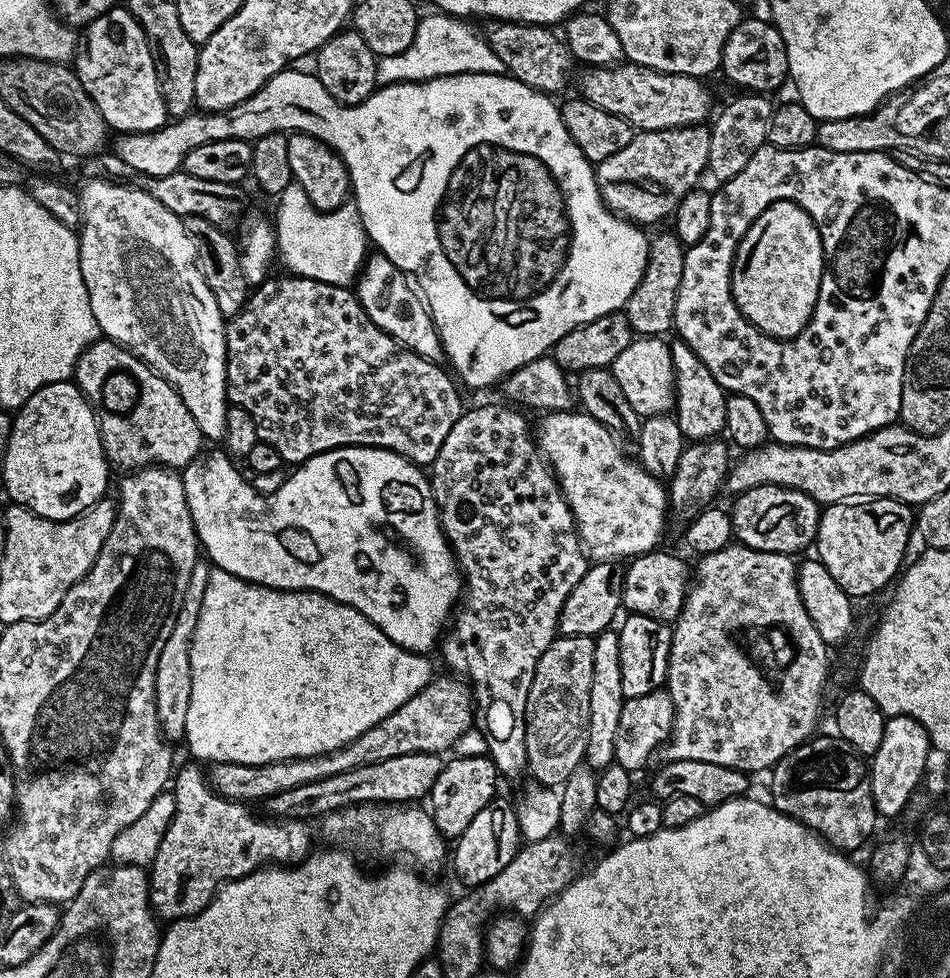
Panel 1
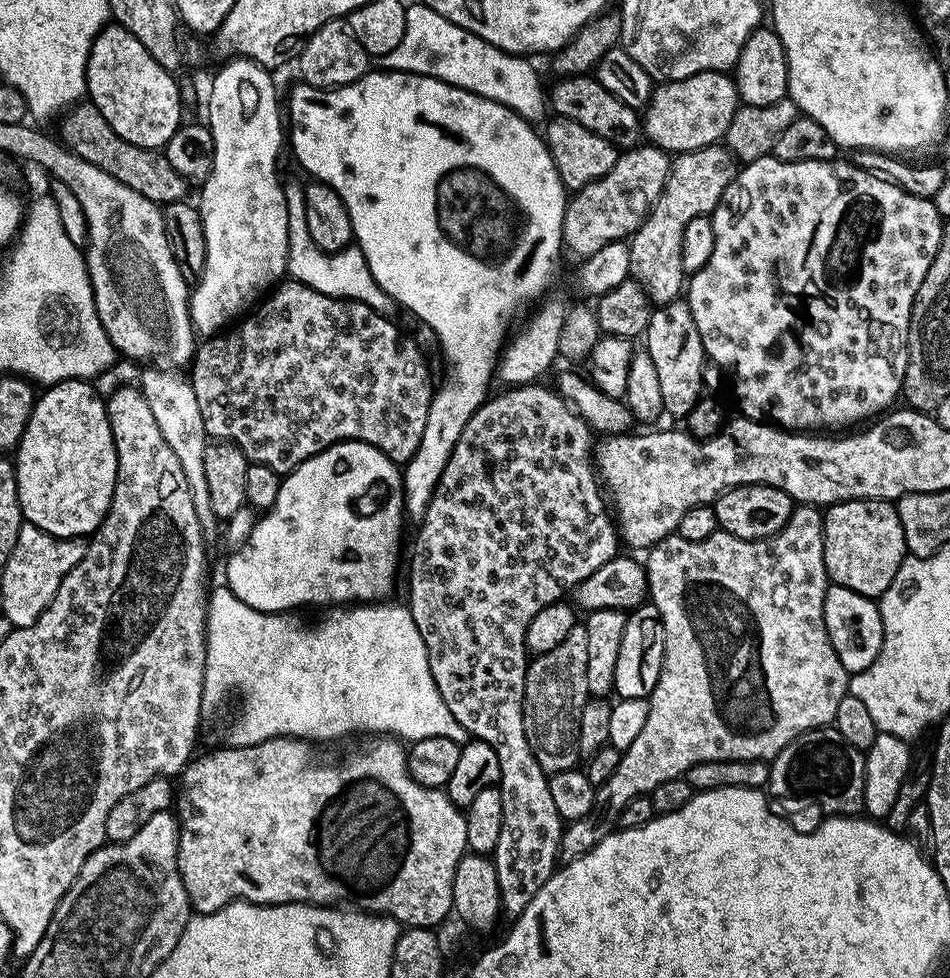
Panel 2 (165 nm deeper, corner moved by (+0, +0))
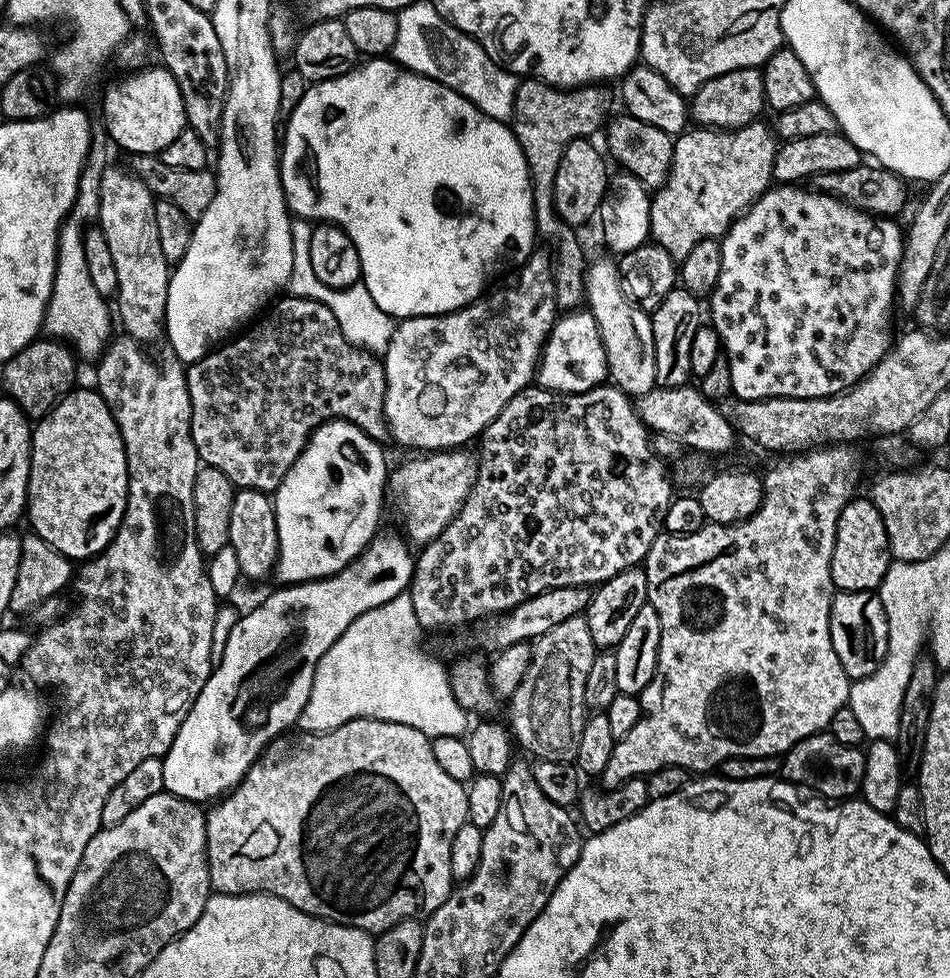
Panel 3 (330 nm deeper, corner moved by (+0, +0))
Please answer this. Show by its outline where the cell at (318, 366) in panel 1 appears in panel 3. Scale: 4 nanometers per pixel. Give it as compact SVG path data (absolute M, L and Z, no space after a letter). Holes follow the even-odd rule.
M284 294L248 330L249 332L245 336L237 335L235 338L213 348L211 352L207 352L201 360L196 360L194 363L187 365L186 375L188 377L188 393L190 394L190 410L192 411L190 430L192 431L194 450L200 456L201 465L222 470L222 474L226 474L226 478L230 478L230 482L235 484L237 489L249 488L250 490L272 494L279 488L282 478L286 478L290 466L294 466L294 462L302 454L309 438L312 437L312 431L315 428L321 428L330 420L345 420L348 424L358 426L371 440L377 442L384 442L384 440L389 439L388 424L384 421L386 374L381 357L371 352L365 352L363 348L358 348L355 344L350 343L342 334L334 314L330 314L326 305L310 298Z

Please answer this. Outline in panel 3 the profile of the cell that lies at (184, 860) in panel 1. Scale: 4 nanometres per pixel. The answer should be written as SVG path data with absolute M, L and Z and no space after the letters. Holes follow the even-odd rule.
M351 720L328 732L302 732L281 734L268 743L260 757L242 777L239 784L223 798L215 801L206 812L206 854L212 888L221 896L277 896L300 912L345 924L369 934L379 934L403 920L427 918L452 893L454 881L450 870L450 842L454 834L468 819L468 794L465 785L450 778L434 758L431 739L406 726L389 720Z

